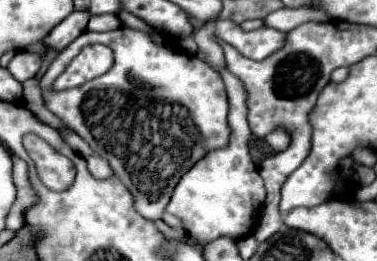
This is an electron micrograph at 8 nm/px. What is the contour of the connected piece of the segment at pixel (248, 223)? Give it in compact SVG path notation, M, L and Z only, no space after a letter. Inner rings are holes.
M226 67L220 71L220 75L226 83L228 101L230 101L230 117L228 117L232 127L230 145L226 149L210 151L202 161L198 161L198 165L194 165L180 179L166 207L168 213L184 221L186 233L200 243L210 243L224 235L232 235L234 239L250 235L258 219L258 211L262 209L262 203L266 197L262 177L248 151L250 127L248 127L246 89L242 81L236 75L232 75Z

